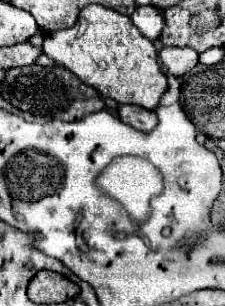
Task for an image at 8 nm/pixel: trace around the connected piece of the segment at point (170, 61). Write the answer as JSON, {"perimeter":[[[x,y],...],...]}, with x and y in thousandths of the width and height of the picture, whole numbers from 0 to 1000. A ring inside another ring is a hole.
{"perimeter":[[[720,157],[711,196],[747,242],[818,248],[880,206],[880,173],[849,157]]]}

